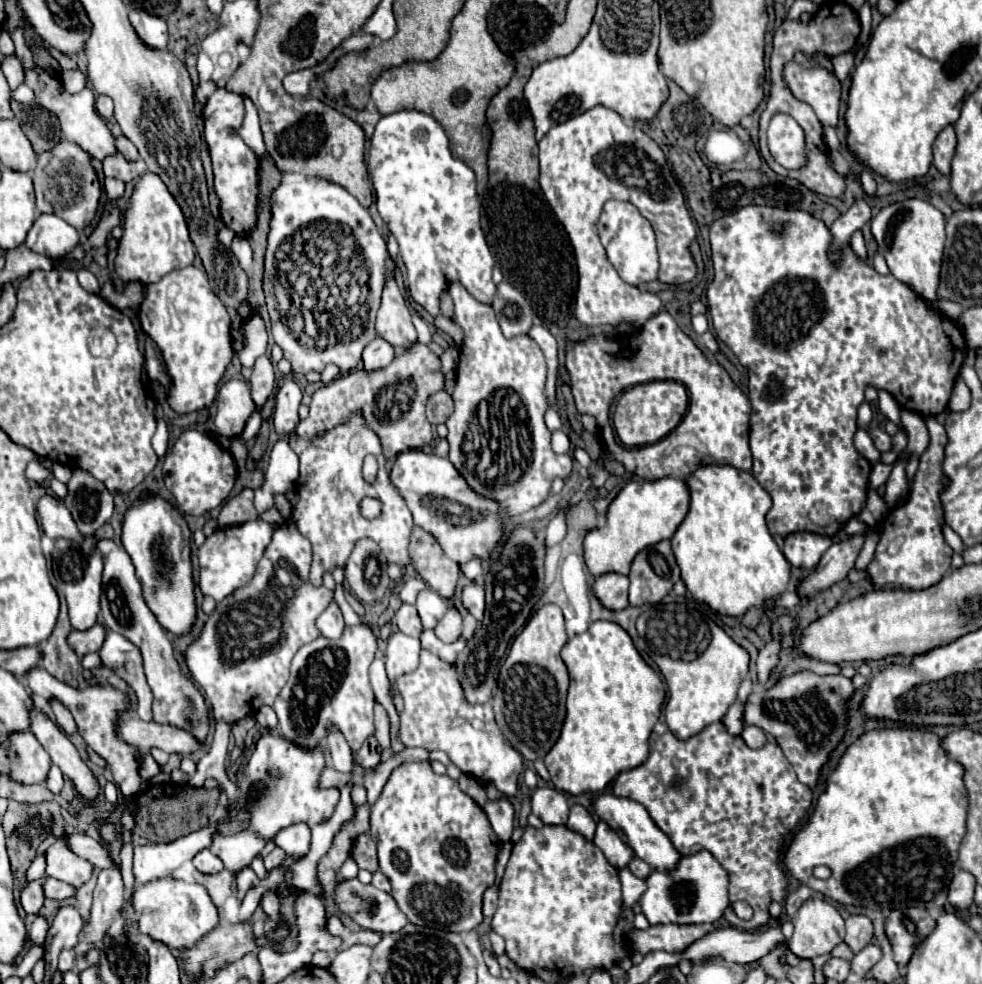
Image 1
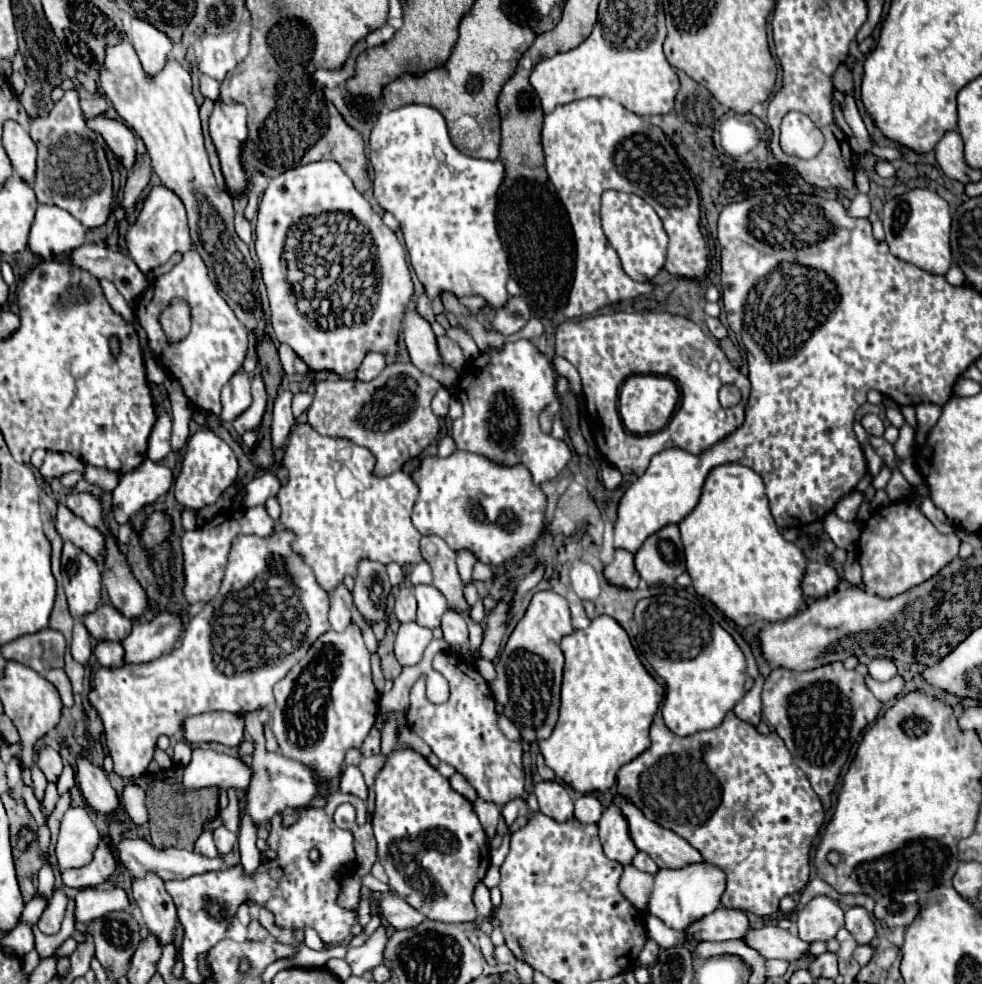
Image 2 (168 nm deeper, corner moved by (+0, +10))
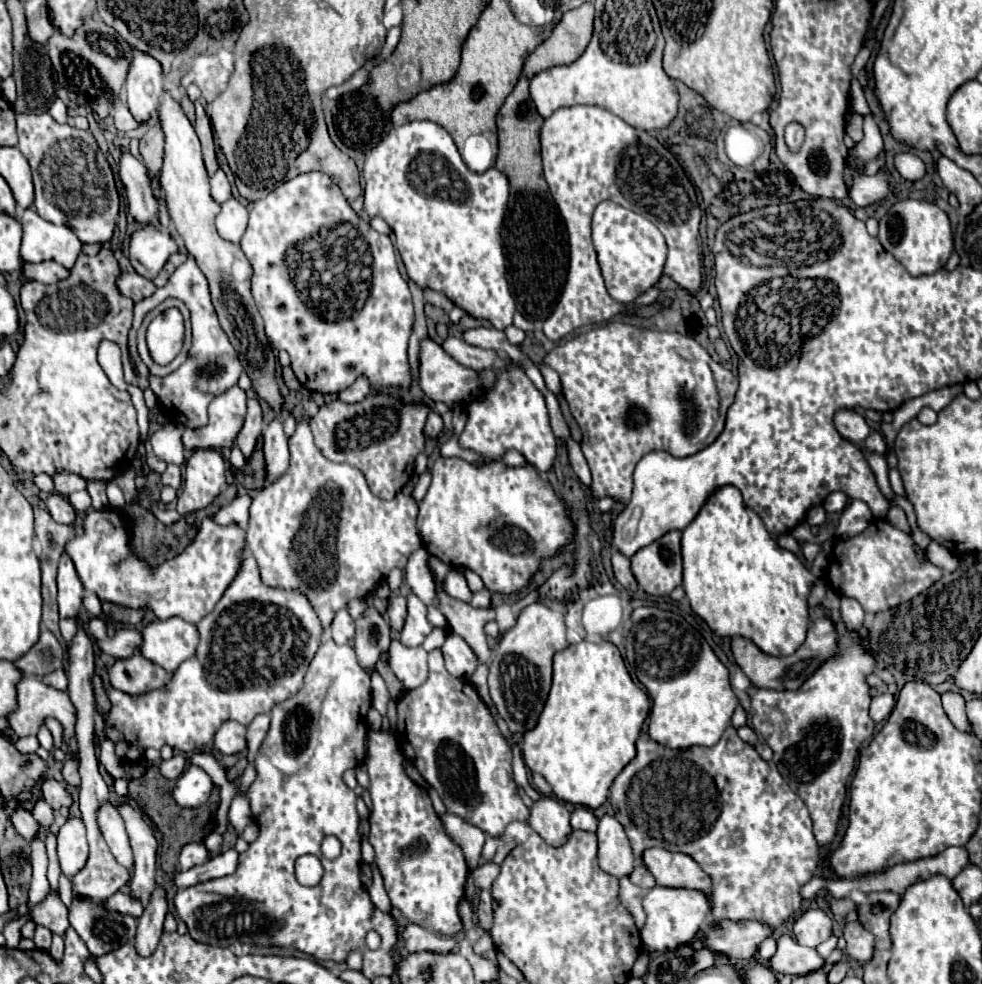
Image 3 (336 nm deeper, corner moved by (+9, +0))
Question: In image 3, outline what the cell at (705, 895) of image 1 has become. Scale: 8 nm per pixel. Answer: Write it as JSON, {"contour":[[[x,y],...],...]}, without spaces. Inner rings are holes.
{"contour":[[[652,887],[646,897],[644,897],[644,911],[648,915],[644,929],[640,931],[642,935],[642,943],[650,949],[650,951],[658,951],[664,953],[668,949],[674,949],[678,945],[690,943],[696,933],[700,931],[702,923],[706,921],[708,913],[710,913],[710,903],[704,891],[696,891],[696,889],[672,889],[672,887]]]}

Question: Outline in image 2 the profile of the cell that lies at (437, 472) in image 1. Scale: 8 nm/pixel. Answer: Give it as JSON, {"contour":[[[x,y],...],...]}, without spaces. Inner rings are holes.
{"contour":[[[455,451],[445,459],[425,457],[421,467],[413,473],[413,481],[419,487],[419,499],[413,509],[413,525],[417,527],[417,531],[421,535],[439,535],[451,549],[467,549],[487,565],[499,567],[515,559],[535,543],[543,529],[547,497],[541,487],[533,483],[531,471],[523,463],[499,465],[485,455]]]}

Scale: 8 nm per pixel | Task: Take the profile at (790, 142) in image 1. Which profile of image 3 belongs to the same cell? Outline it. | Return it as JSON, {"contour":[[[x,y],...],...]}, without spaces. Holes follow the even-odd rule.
{"contour":[[[790,123],[786,127],[784,139],[786,139],[786,145],[790,147],[790,151],[798,151],[798,147],[802,145],[802,139],[804,139],[804,127],[798,123]]]}

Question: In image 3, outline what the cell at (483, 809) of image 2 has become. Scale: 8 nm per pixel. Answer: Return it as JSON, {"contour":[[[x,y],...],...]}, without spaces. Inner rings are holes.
{"contour":[[[444,813],[440,819],[442,819],[448,835],[462,847],[466,861],[468,861],[468,867],[476,869],[480,863],[480,853],[482,853],[484,841],[486,841],[484,831],[478,831],[478,827],[474,827],[472,823],[458,819],[458,815]]]}

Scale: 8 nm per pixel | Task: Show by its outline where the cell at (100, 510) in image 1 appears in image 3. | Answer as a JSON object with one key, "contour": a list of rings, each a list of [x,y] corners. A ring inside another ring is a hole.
{"contour":[[[58,493],[50,495],[46,501],[46,509],[50,511],[52,519],[64,525],[72,525],[76,519],[76,509],[72,507],[72,503],[68,501],[68,497],[62,497]]]}

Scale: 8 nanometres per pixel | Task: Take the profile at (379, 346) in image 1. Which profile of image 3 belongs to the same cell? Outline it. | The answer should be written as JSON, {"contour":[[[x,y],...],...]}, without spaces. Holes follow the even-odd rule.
{"contour":[[[360,375],[348,389],[344,389],[338,397],[340,397],[344,403],[358,403],[358,401],[362,401],[370,391],[372,391],[370,381],[368,381],[364,375]]]}

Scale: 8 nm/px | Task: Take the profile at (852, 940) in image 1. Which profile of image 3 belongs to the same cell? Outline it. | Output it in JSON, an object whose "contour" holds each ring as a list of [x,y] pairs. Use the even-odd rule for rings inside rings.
{"contour":[[[848,921],[844,925],[844,939],[846,939],[846,955],[858,963],[868,963],[874,951],[874,935],[866,931],[858,921]]]}

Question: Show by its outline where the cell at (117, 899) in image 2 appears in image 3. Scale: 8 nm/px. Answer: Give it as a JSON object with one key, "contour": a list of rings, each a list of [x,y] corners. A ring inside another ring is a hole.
{"contour":[[[114,893],[110,895],[108,899],[100,901],[102,907],[106,907],[106,911],[118,911],[120,915],[134,915],[134,917],[140,917],[144,907],[140,901],[132,899],[130,895],[124,895],[124,893]]]}

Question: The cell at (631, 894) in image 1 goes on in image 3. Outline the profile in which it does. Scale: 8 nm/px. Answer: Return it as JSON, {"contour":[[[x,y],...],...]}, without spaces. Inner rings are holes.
{"contour":[[[628,877],[620,879],[620,903],[630,911],[638,929],[642,929],[646,921],[646,913],[642,909],[642,897],[644,897],[644,891],[638,885],[630,883]]]}

